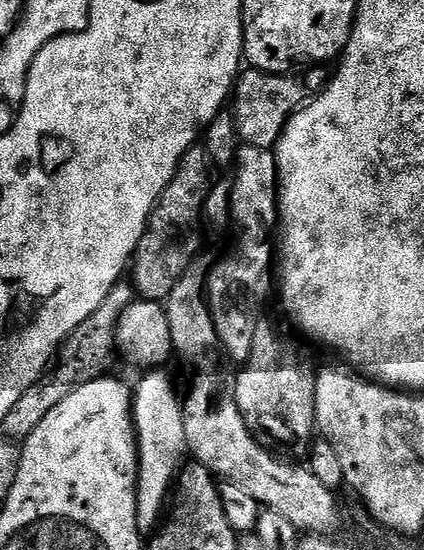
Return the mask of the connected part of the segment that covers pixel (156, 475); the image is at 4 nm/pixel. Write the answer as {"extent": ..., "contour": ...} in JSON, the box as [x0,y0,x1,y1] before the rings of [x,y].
{"extent":[132,370,187,533],"contour":[[[153,370],[137,386],[132,397],[132,418],[135,422],[136,446],[139,452],[136,482],[137,522],[140,533],[152,533],[160,523],[165,500],[169,498],[182,458],[187,451],[187,423],[184,407],[164,371]]]}

